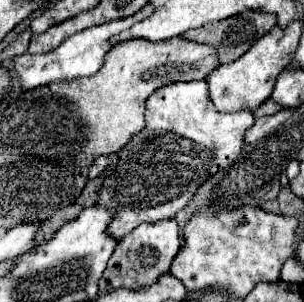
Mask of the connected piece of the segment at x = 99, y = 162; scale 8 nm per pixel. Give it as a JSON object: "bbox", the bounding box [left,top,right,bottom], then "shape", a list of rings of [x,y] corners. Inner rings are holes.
{"bbox":[89,155,109,179],"shape":[[[105,155],[95,157],[95,159],[93,159],[93,163],[91,163],[91,167],[89,167],[89,179],[93,179],[93,177],[101,175],[101,173],[105,171],[105,167],[107,167],[107,165],[109,165],[109,157],[105,157]]]}

